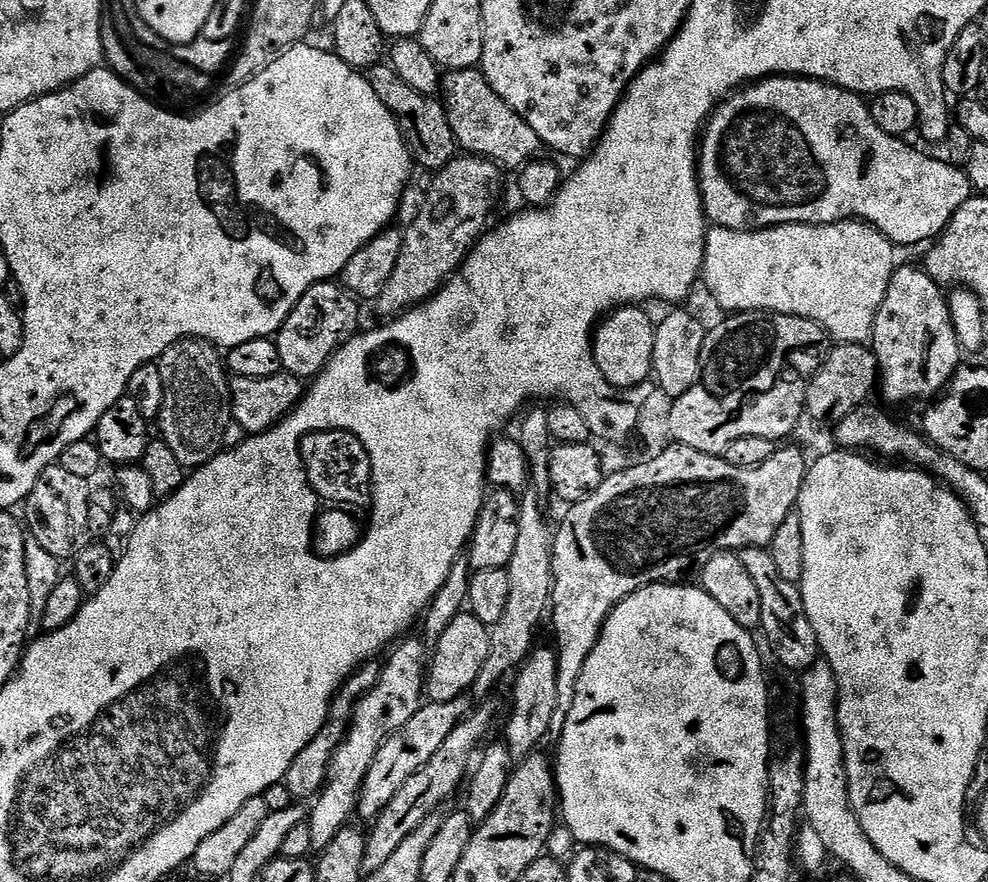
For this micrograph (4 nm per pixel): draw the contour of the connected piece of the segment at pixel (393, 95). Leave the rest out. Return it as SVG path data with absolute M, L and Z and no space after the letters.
M387 63L367 69L370 86L374 86L374 94L382 98L382 106L392 112L392 116L404 131L404 140L412 152L412 159L417 165L431 170L444 168L458 156L458 145L454 138L454 130L450 130L450 118L446 114L443 103L436 96L423 96L413 90L407 82L402 82L398 74Z

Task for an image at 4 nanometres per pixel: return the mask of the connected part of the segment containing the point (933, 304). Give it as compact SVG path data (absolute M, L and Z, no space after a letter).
M897 267L890 278L890 286L886 290L886 298L876 315L876 321L872 327L872 339L870 347L876 354L876 366L878 369L878 392L881 392L892 404L904 404L907 400L924 400L936 398L947 389L958 369L961 367L962 349L954 322L950 318L948 309L948 296L945 289L930 278L923 267L904 268Z

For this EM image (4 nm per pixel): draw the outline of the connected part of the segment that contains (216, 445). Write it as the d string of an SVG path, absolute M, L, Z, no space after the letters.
M189 338L166 349L158 363L164 387L162 410L158 417L159 435L166 446L174 450L185 470L201 468L220 455L226 426L230 426L233 420L232 395L228 389L230 376L225 361L217 345L209 340Z

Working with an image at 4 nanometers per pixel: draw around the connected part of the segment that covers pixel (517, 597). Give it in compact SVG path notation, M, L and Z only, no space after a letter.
M536 494L528 495L520 500L518 543L514 545L514 558L510 558L507 566L510 574L510 598L506 602L506 610L502 618L498 618L498 622L491 625L488 634L490 654L486 654L486 662L470 689L471 695L476 698L490 695L503 682L504 675L508 671L511 673L513 669L524 663L525 658L537 643L536 627L539 626L543 616L545 619L552 603L554 532L551 527L548 529L548 520L544 517L543 506L540 505L541 497Z

